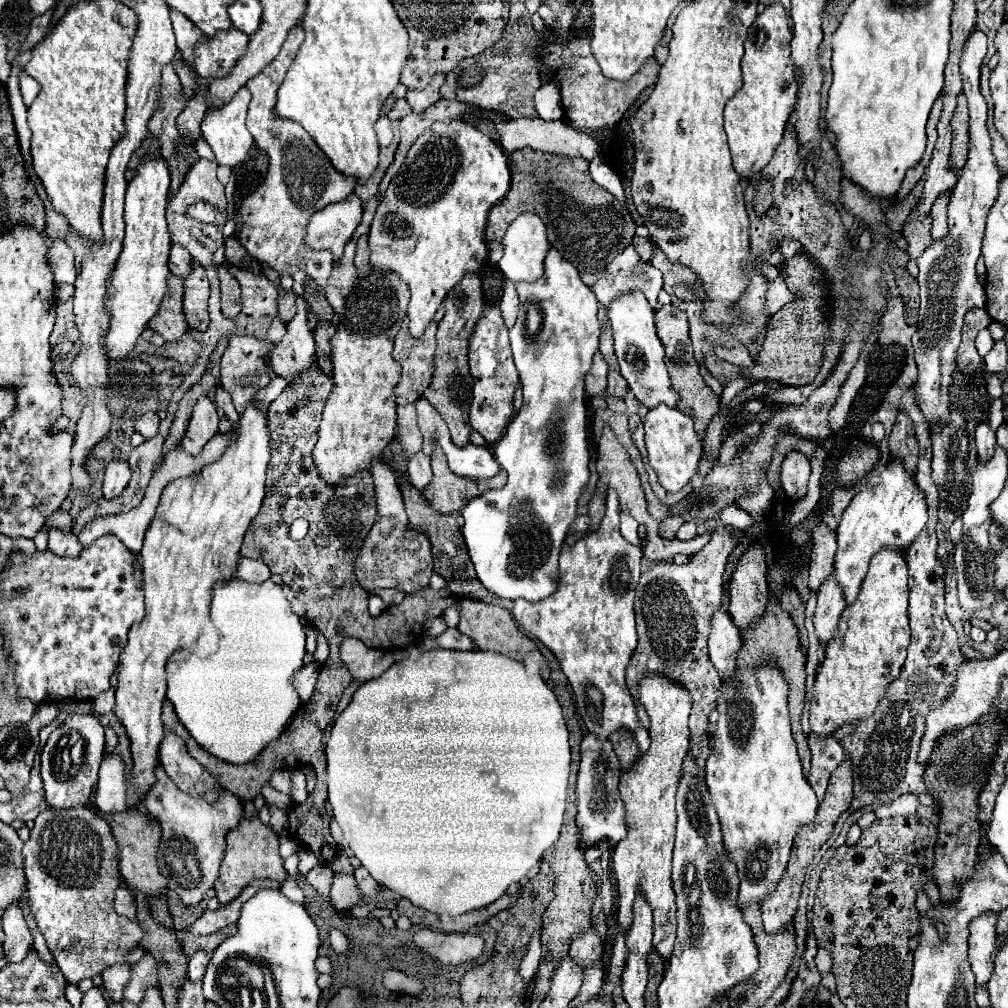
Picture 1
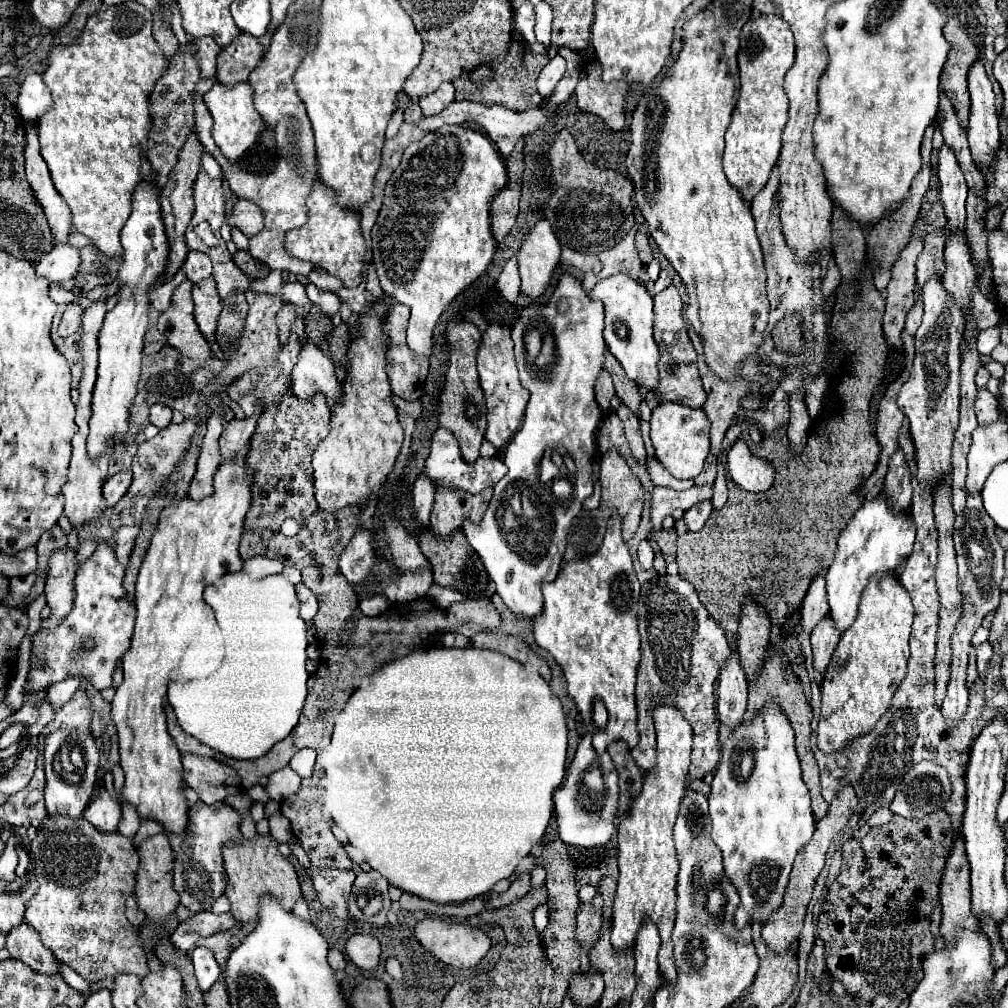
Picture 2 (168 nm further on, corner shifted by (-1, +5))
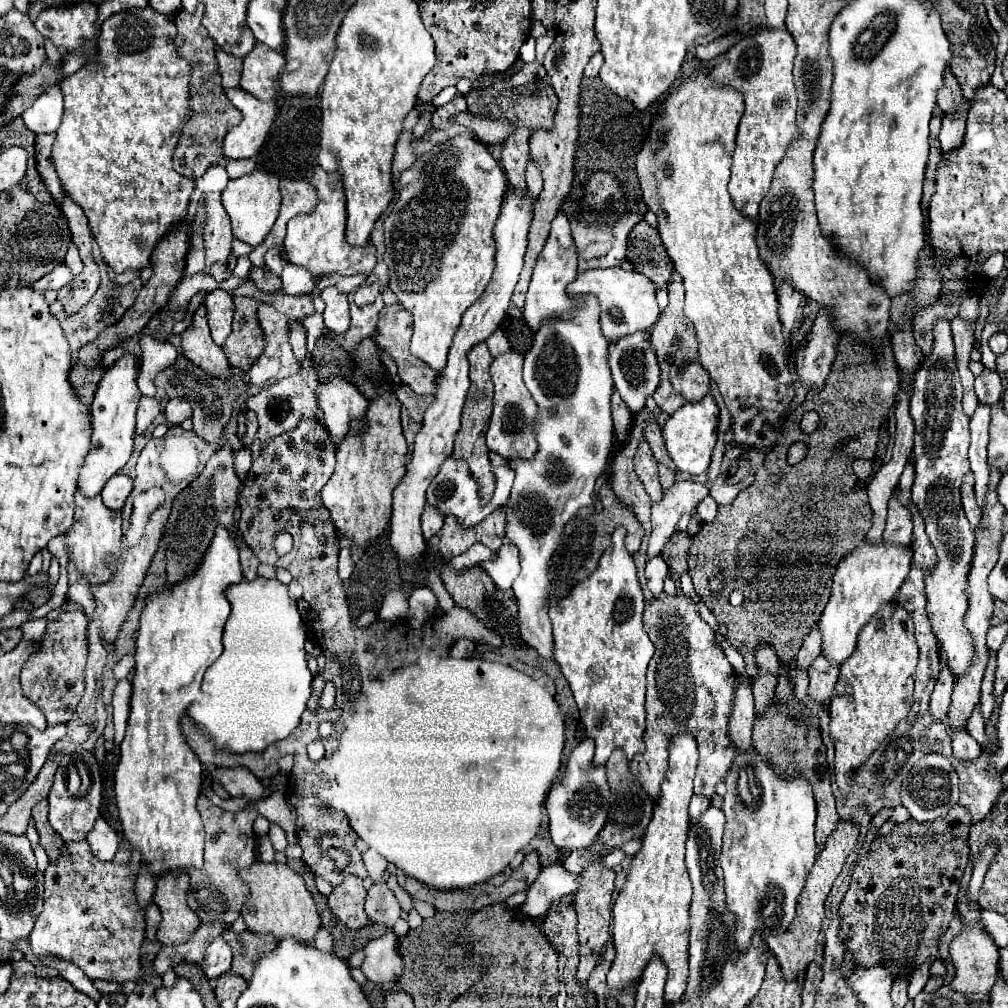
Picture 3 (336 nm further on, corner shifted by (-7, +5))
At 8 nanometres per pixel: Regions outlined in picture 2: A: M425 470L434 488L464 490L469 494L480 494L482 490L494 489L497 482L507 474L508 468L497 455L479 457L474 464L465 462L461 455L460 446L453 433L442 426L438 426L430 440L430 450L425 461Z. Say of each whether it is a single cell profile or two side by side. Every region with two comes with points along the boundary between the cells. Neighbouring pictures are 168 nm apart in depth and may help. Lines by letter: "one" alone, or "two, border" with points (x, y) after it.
A: one

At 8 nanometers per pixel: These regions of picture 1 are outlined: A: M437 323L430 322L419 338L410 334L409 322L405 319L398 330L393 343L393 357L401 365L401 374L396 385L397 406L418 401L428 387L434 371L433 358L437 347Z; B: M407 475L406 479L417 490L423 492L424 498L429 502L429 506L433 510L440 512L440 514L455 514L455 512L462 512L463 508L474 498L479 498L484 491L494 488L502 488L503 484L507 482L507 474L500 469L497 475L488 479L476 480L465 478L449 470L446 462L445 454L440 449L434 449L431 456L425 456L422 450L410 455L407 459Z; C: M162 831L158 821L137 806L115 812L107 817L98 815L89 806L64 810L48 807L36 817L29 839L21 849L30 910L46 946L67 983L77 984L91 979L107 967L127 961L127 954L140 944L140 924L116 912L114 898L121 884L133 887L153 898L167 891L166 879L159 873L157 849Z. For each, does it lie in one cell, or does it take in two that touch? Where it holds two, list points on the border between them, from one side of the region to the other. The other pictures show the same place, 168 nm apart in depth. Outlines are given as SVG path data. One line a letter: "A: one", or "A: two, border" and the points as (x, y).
A: one
B: two, border (430, 457), (432, 473), (424, 491)
C: two, border (107, 818), (111, 835), (116, 845), (118, 872), (124, 882)

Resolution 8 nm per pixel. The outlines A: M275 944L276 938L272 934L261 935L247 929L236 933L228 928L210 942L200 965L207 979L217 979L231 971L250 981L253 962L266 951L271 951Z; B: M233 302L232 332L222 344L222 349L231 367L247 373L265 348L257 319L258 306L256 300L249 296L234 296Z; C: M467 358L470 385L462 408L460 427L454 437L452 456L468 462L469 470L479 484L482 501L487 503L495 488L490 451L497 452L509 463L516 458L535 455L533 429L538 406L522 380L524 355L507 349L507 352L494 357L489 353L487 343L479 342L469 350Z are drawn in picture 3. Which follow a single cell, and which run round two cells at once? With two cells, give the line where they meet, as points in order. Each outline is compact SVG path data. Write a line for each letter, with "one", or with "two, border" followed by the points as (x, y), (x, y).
A: two, border (221, 935), (231, 950), (230, 970)
B: one
C: two, border (494, 357), (489, 366), (493, 386), (492, 409), (485, 433), (485, 443), (490, 450)

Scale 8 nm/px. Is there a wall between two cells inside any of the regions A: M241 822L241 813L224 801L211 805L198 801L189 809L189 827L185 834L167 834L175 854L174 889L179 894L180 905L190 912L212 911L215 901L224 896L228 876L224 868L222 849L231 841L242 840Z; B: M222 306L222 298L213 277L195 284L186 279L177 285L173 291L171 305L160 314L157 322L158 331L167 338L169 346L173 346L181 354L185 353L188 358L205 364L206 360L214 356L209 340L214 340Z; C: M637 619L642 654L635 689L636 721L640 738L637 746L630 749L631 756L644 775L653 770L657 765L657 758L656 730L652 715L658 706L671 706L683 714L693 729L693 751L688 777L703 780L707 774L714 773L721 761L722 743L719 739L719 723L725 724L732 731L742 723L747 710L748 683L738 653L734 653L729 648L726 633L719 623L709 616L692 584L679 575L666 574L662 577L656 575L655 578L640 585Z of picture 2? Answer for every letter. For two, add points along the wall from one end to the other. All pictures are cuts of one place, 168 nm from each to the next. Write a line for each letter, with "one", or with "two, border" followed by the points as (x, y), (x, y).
A: one
B: two, border (193, 284), (191, 287), (191, 298), (194, 319), (200, 332), (208, 341)
C: two, border (732, 651), (721, 664), (718, 673), (715, 691), (715, 712), (718, 723)

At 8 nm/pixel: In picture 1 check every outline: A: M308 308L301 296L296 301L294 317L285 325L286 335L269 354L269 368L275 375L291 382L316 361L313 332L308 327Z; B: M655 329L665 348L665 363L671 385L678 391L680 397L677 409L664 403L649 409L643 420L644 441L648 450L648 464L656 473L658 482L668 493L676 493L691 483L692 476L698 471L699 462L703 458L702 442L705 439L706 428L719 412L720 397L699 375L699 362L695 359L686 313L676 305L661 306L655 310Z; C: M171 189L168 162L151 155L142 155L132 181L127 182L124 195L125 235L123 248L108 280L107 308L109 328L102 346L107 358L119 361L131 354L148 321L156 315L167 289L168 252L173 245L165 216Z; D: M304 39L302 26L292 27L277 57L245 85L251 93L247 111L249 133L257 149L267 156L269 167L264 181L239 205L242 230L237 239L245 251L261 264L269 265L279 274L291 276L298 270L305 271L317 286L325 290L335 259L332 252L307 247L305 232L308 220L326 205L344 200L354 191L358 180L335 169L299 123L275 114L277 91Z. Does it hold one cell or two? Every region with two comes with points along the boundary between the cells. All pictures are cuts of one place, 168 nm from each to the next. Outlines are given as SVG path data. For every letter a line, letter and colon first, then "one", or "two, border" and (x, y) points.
A: one
B: two, border (676, 409), (682, 410), (692, 420), (695, 434), (702, 440)
C: one
D: one

